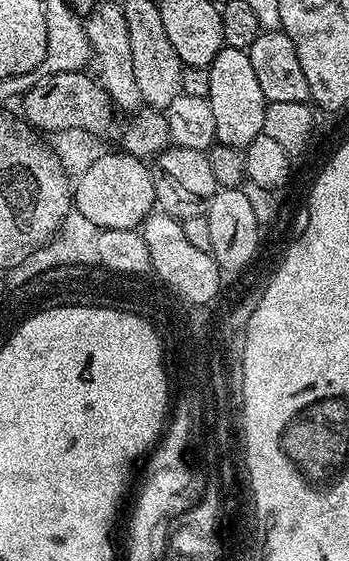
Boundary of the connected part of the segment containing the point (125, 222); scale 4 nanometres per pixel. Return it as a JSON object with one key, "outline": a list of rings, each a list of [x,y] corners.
{"outline":[[[122,149],[102,153],[97,161],[78,176],[73,183],[73,207],[100,229],[136,230],[148,215],[155,202],[155,176],[144,160],[129,155]]]}

